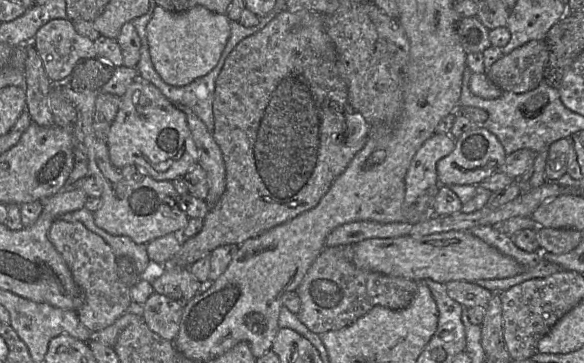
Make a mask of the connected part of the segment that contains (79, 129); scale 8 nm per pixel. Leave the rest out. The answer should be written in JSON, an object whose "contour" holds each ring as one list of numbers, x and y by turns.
{"contour":[[69,85,58,86,61,86,61,94,72,102,77,111,77,119,72,126,75,162,86,159,89,175,102,187,102,195,98,197,99,208,93,213,95,225,112,235,127,236,135,243,145,245,168,234,180,234,190,218,181,209,181,195,172,183,157,181,148,175,144,175,139,182,128,182,122,178,119,169,112,165,107,146,96,137,92,127,94,102,98,92,78,92]]}

